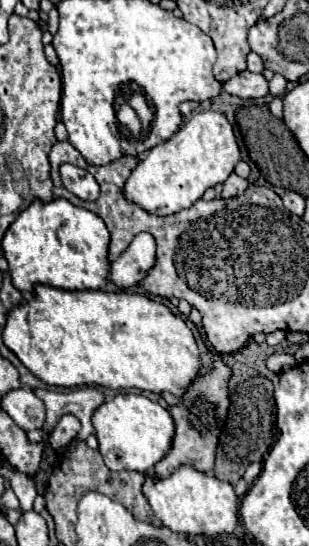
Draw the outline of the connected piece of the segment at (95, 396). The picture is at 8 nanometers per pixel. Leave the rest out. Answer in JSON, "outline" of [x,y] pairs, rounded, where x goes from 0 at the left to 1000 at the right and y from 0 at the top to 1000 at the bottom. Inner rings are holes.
{"outline":[[[265,709],[233,720],[110,712],[110,720],[149,742],[149,775],[142,775],[149,793],[168,789],[175,778],[188,775],[188,767],[214,756],[233,756],[265,771],[265,789],[252,793],[252,804],[285,804],[304,793],[298,760],[337,738],[337,723],[317,712]]]}

